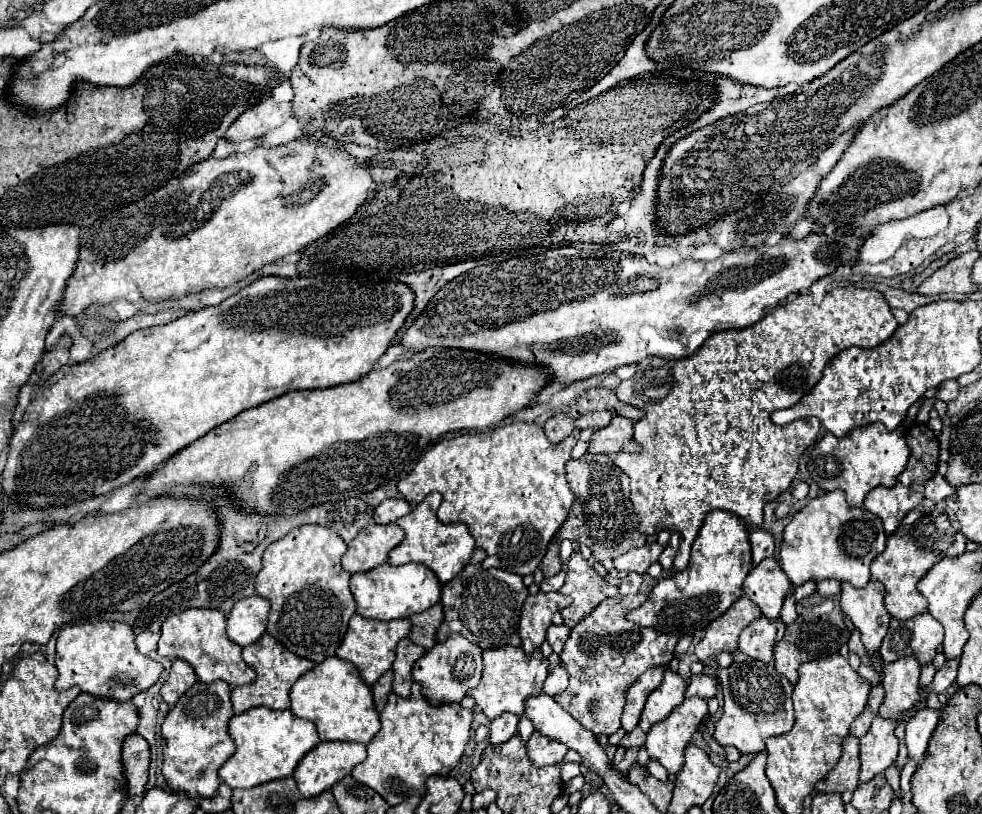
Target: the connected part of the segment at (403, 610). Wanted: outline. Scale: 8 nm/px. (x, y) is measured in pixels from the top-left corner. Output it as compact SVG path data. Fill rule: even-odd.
M384 563L372 571L352 575L350 583L352 595L356 599L356 611L364 617L392 621L392 619L408 619L416 613L426 611L428 607L440 603L440 581L432 569L424 565L402 565L394 567Z

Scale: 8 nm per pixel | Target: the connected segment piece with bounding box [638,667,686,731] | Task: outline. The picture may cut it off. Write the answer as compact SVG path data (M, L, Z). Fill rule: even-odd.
M666 667L662 683L656 687L654 693L650 693L644 705L644 711L638 723L640 729L648 731L654 723L666 719L684 701L684 689L686 689L686 681L678 673L674 673L670 667Z

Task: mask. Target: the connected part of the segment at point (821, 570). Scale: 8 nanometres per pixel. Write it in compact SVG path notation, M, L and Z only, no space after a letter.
M830 491L814 497L800 509L782 533L780 567L794 587L806 581L848 581L864 587L870 581L870 563L886 547L886 533L880 519L860 507L850 507L842 491Z

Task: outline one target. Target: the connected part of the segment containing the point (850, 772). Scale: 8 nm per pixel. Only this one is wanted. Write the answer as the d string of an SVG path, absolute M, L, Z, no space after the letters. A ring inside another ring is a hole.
M852 735L844 737L842 743L842 757L838 765L816 783L816 789L822 793L844 793L844 791L854 791L858 787L858 773L860 773L860 761L858 761L858 749L860 741Z

